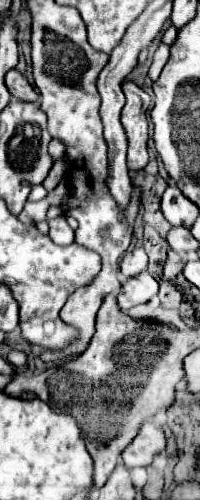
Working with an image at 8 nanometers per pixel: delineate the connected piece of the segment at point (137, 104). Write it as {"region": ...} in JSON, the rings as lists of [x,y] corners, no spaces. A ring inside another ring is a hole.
{"region":[[[124,81],[122,91],[126,95],[126,105],[122,109],[122,127],[128,137],[128,169],[140,171],[148,163],[148,117],[150,95],[140,89],[134,81]]]}

